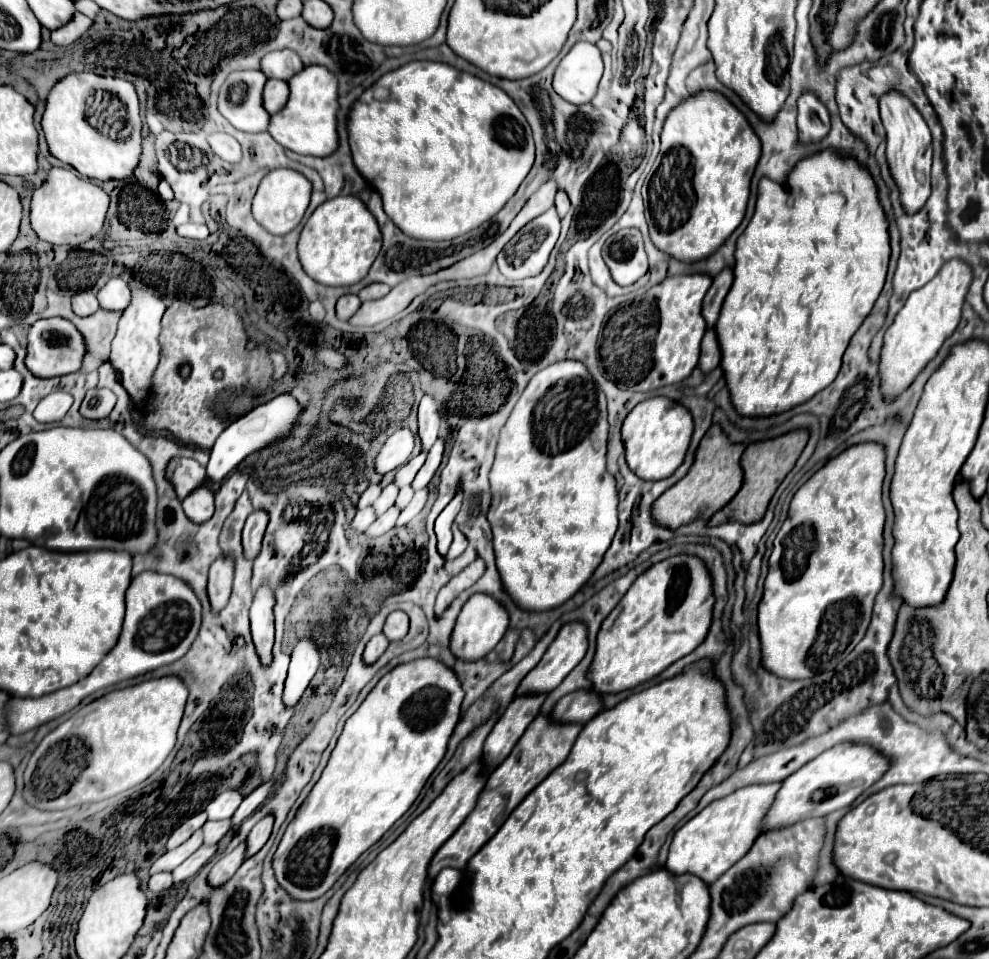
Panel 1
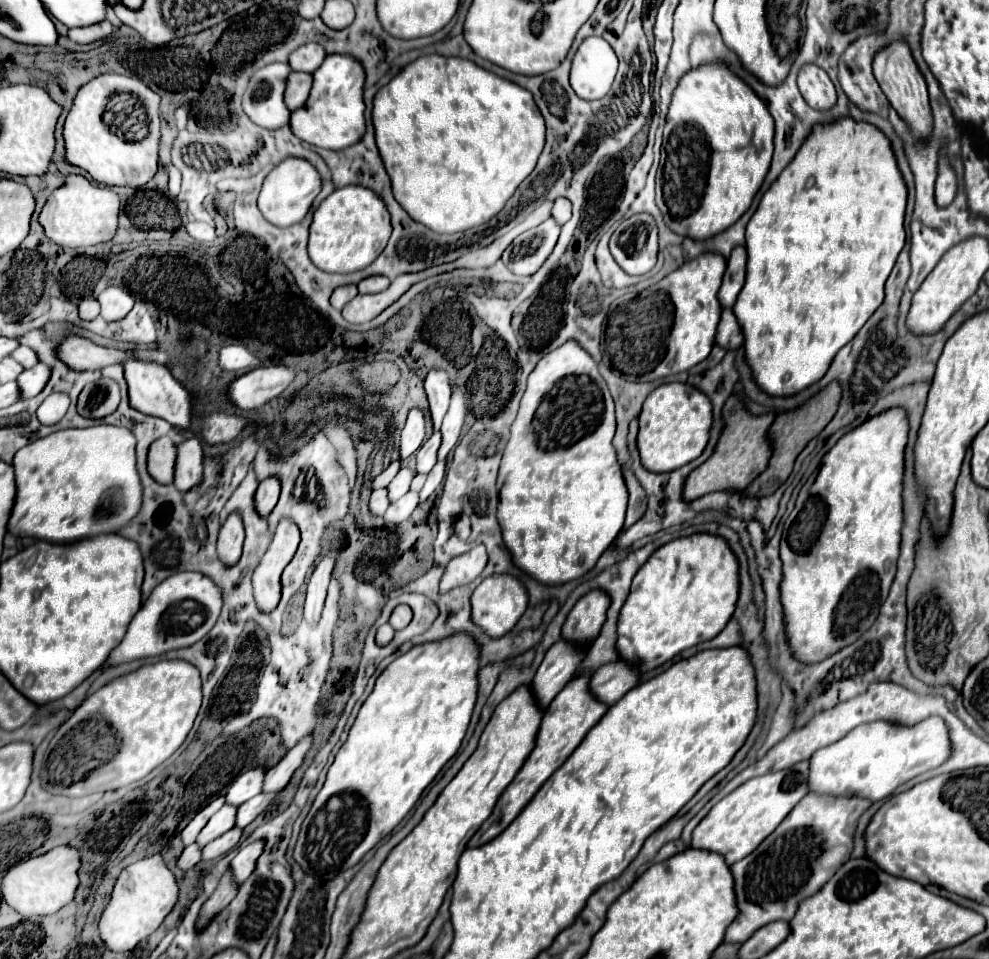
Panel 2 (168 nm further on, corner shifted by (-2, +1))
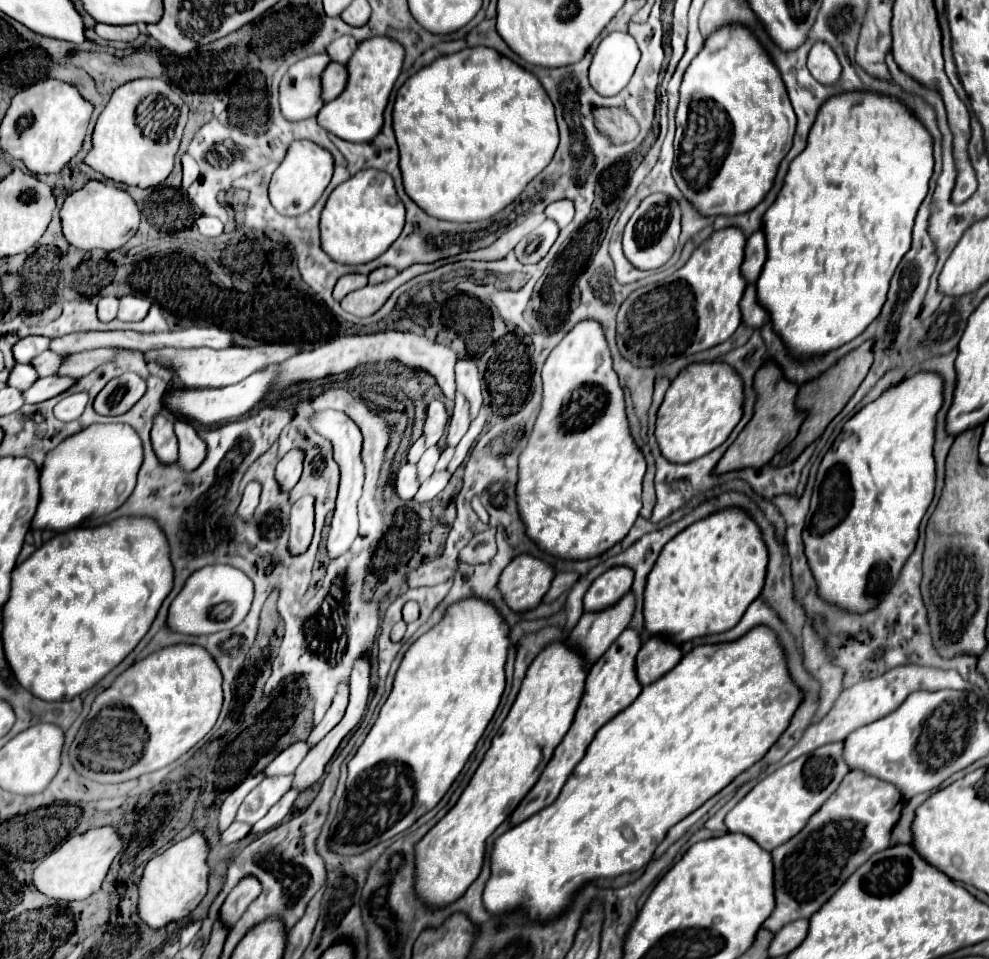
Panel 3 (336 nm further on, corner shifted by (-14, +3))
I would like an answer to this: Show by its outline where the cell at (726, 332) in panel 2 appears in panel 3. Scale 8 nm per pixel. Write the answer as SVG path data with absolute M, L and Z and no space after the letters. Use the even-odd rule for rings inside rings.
M750 284L746 286L746 292L740 302L740 312L742 312L742 324L750 328L762 328L766 324L766 310L756 302L756 286Z

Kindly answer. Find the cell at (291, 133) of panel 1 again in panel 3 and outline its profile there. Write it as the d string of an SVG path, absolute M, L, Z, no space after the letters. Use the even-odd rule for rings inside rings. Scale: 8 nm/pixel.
M376 36L360 42L360 46L356 48L356 54L352 54L352 58L346 62L348 82L344 92L340 94L340 98L334 98L332 102L320 108L320 114L316 116L318 124L342 140L372 142L372 138L380 134L380 126L384 122L382 112L386 108L388 94L400 74L402 60L404 60L404 50L392 38Z

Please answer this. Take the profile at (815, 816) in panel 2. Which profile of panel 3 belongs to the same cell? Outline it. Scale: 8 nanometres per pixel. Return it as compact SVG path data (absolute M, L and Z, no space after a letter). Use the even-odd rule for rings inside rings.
M858 770L846 774L838 790L808 820L804 830L772 850L776 910L764 920L764 928L778 932L784 924L810 918L872 854L888 848L890 830L902 808L896 786L866 776Z

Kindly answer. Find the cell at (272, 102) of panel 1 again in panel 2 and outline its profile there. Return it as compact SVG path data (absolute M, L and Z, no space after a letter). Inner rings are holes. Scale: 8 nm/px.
M292 72L292 76L288 76L286 104L290 110L298 110L306 104L312 90L312 80L314 78L308 72Z

